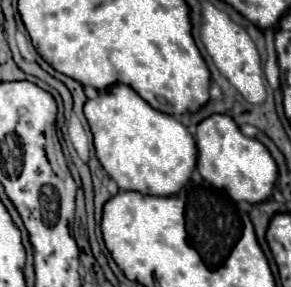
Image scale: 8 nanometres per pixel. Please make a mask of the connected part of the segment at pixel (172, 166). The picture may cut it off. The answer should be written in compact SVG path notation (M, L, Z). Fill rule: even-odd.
M120 84L120 86L112 86L108 92L100 92L98 98L86 102L84 114L86 114L86 118L90 122L90 130L94 134L96 156L122 192L134 190L134 192L144 192L150 196L176 196L176 192L180 192L180 188L184 188L184 184L188 184L188 176L192 176L192 172L196 168L194 136L174 116L154 110L130 86Z

